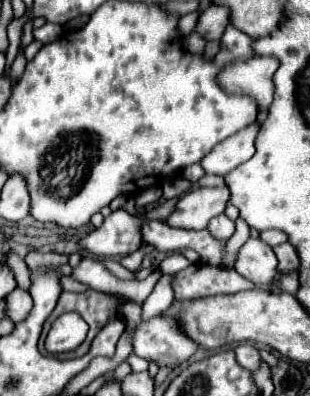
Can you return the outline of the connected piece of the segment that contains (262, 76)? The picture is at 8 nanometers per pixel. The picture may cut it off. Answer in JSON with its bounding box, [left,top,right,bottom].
[218,57,278,109]

